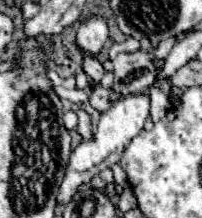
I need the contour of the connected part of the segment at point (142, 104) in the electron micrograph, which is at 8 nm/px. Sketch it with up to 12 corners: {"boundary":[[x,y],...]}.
{"boundary":[[150,98],[120,100],[100,116],[92,142],[70,154],[58,202],[120,162],[142,130]]}

